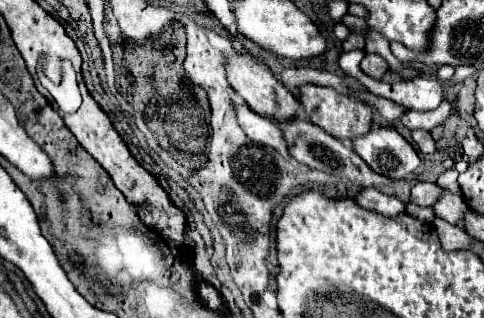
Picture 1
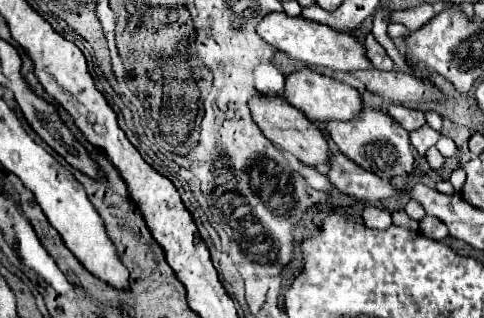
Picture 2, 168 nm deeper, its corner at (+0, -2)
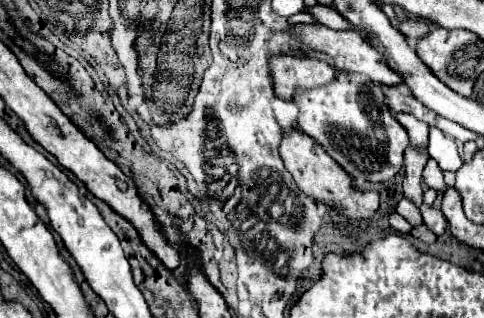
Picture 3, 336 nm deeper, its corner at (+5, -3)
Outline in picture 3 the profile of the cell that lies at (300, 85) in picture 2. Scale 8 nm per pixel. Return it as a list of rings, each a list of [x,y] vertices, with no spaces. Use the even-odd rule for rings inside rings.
[[[274,55],[268,67],[272,71],[274,91],[284,101],[292,101],[292,93],[296,87],[320,87],[334,79],[334,67],[330,67],[326,61],[320,61],[308,55]]]

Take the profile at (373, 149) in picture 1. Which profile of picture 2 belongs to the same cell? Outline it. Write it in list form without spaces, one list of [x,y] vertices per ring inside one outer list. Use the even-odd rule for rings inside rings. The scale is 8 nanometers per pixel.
[[[365,106],[363,112],[351,122],[333,120],[333,122],[327,122],[325,128],[333,138],[333,142],[337,144],[339,152],[343,152],[347,158],[357,162],[361,168],[373,174],[379,174],[381,178],[393,178],[393,176],[403,176],[413,172],[415,158],[409,142],[409,132],[401,130],[401,126],[385,112]]]

